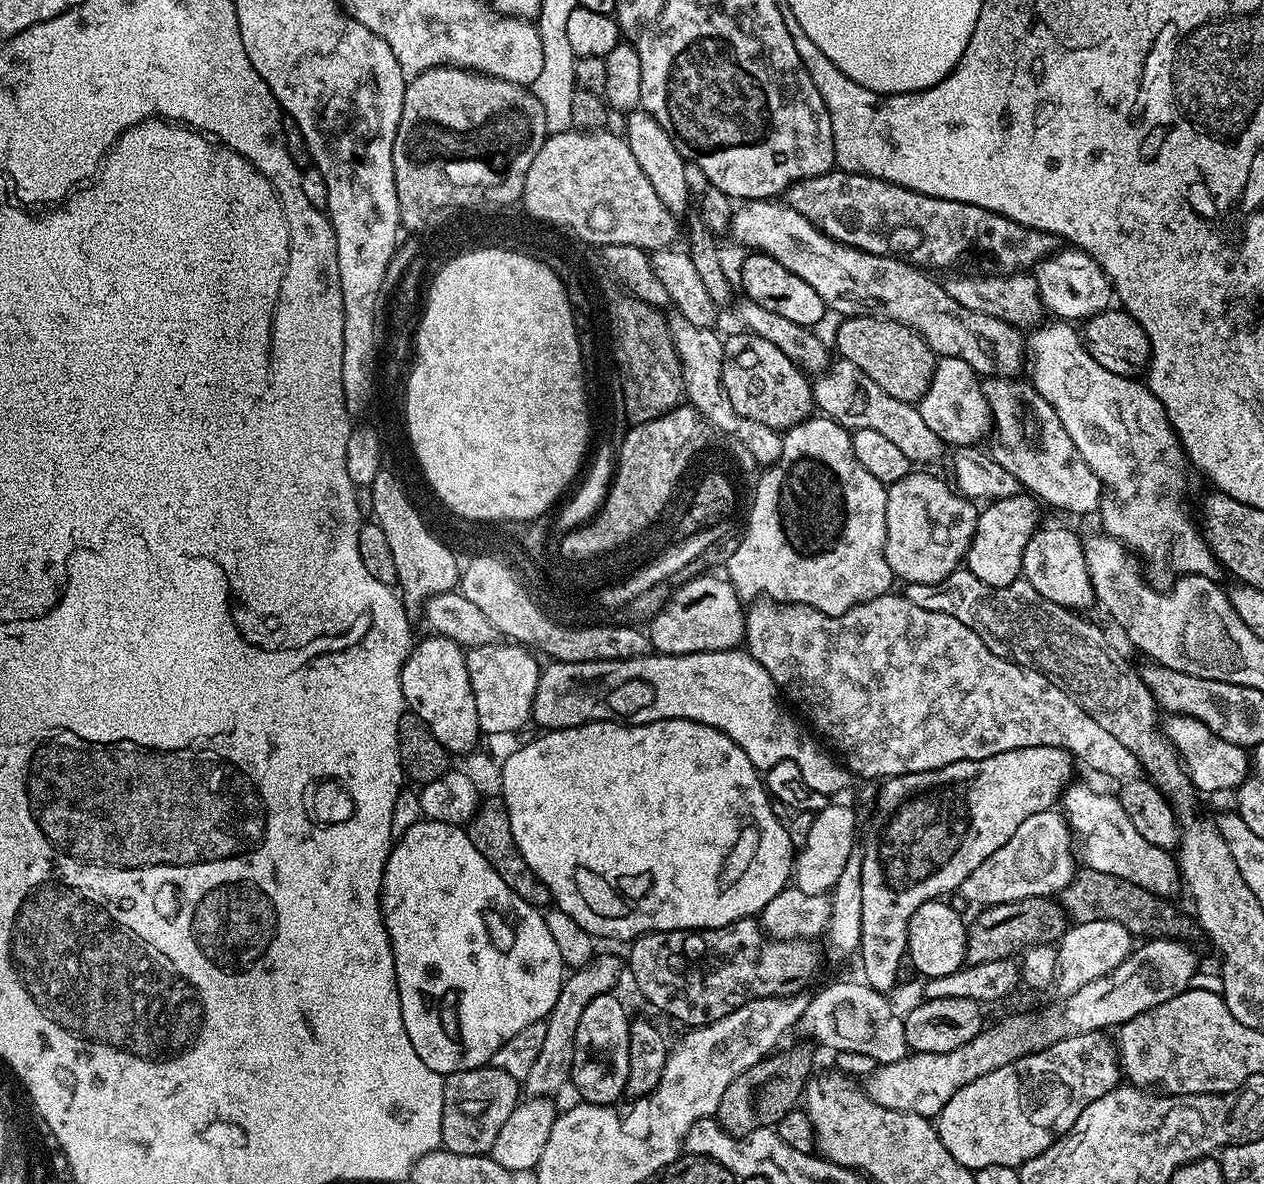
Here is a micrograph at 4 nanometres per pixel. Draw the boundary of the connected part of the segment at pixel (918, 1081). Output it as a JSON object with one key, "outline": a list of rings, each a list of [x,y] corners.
{"outline":[[[1144,940],[1142,948],[1133,949],[1117,968],[1110,970],[1102,978],[1096,978],[1094,982],[1086,982],[1086,986],[1082,986],[1077,992],[1067,993],[1061,1004],[1056,1004],[1053,1008],[1044,1008],[1037,1016],[1012,1016],[1002,1024],[994,1025],[993,1028],[985,1027],[972,1041],[949,1053],[912,1052],[893,1064],[879,1065],[876,1071],[867,1077],[867,1094],[880,1106],[935,1118],[942,1110],[942,1106],[946,1106],[946,1102],[950,1102],[950,1098],[954,1098],[954,1094],[958,1094],[958,1090],[966,1086],[966,1082],[974,1082],[974,1078],[982,1078],[982,1074],[990,1074],[990,1070],[998,1070],[1018,1058],[1030,1055],[1031,1052],[1041,1052],[1043,1048],[1071,1036],[1109,1030],[1108,1028],[1112,1027],[1115,1029],[1121,1024],[1130,1022],[1130,1018],[1144,1015],[1154,1006],[1162,1006],[1166,1002],[1183,997],[1184,993],[1193,987],[1195,980],[1192,979],[1196,976],[1196,952],[1192,946],[1183,940]]]}

